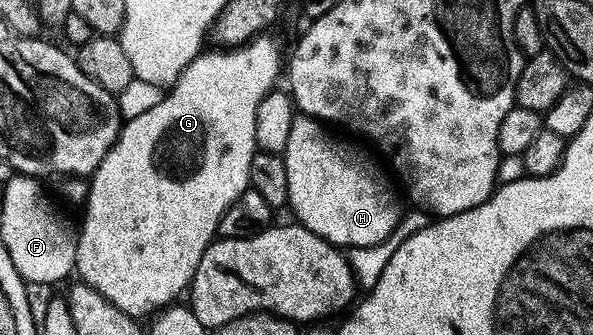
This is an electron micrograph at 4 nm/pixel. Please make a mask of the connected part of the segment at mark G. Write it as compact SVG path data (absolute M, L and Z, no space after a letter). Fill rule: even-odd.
M259 35L254 37L245 45L239 45L232 49L222 49L209 53L203 51L199 53L196 60L184 70L178 77L178 82L169 90L167 97L162 97L151 109L146 109L143 113L138 113L134 118L127 120L123 124L122 132L118 134L118 141L104 155L104 159L98 165L98 169L89 178L90 195L84 202L86 218L82 221L82 234L78 233L77 240L77 266L76 273L85 284L92 286L104 299L108 299L120 311L130 314L131 317L141 318L141 313L153 314L163 307L169 306L171 302L187 292L190 280L194 277L196 267L200 263L200 255L215 240L220 215L232 204L236 198L247 189L250 184L250 168L252 159L256 152L254 140L256 139L256 107L266 94L275 88L278 81L278 72L284 69L284 53L282 49L273 41L270 35Z

